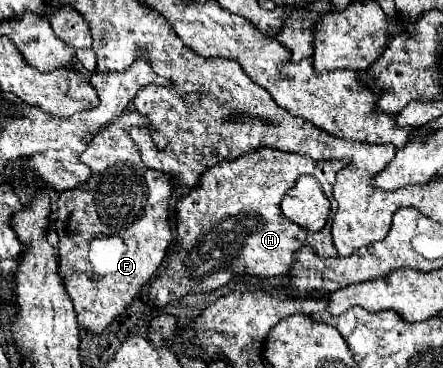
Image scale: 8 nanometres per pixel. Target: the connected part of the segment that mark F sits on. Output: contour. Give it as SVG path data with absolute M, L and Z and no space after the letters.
M125 113L115 123L95 135L87 151L81 153L81 161L91 167L93 175L87 183L61 193L55 231L59 235L59 273L64 279L65 291L75 305L79 327L91 335L99 335L115 317L123 315L133 299L141 293L141 287L159 269L169 243L173 241L169 225L169 207L173 197L173 175L149 169L139 155L133 139L127 135L127 127L143 127L147 119L139 113Z

